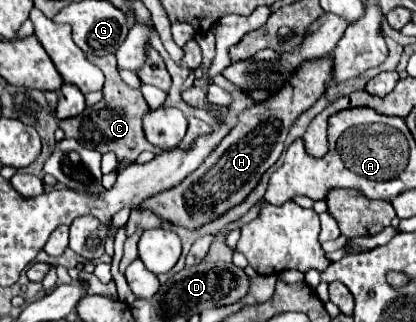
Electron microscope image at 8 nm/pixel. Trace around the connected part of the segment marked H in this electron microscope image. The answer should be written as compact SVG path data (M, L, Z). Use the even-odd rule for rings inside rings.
M328 57L328 61L320 61L320 65L304 65L304 69L300 69L300 73L292 77L292 85L284 85L284 89L280 89L280 93L276 93L276 97L272 97L268 105L252 105L250 109L246 109L238 117L238 123L232 127L228 137L224 137L216 151L206 157L200 169L192 171L180 185L148 197L138 207L150 209L162 219L176 221L178 225L194 229L224 213L232 205L244 201L246 195L256 187L260 177L266 173L266 169L270 169L278 161L292 121L302 111L314 105L314 101L324 93L324 85L330 79L332 57Z

